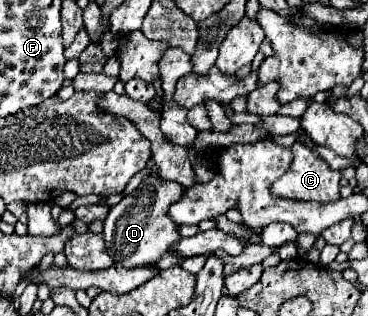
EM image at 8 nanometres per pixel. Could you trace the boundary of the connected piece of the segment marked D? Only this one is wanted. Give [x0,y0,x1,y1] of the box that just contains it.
[103,177,185,269]

